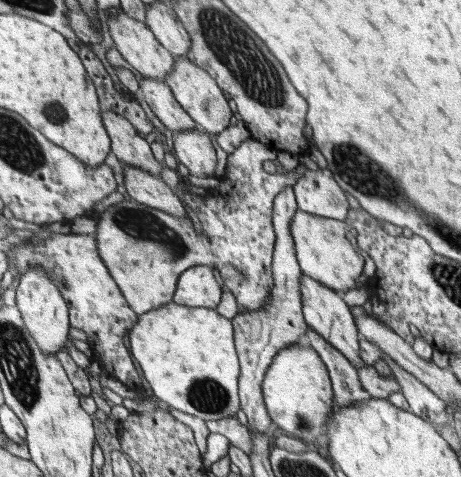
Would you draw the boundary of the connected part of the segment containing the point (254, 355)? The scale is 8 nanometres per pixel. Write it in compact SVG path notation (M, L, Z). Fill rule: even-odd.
M288 186L274 200L274 227L276 228L276 250L274 252L274 280L272 294L259 311L240 311L232 318L236 329L236 348L241 362L240 400L241 408L247 416L248 425L254 432L273 436L277 430L276 422L270 417L269 409L263 398L263 381L273 360L281 350L305 341L309 326L303 310L301 268L291 225L298 211L298 200L293 186Z

